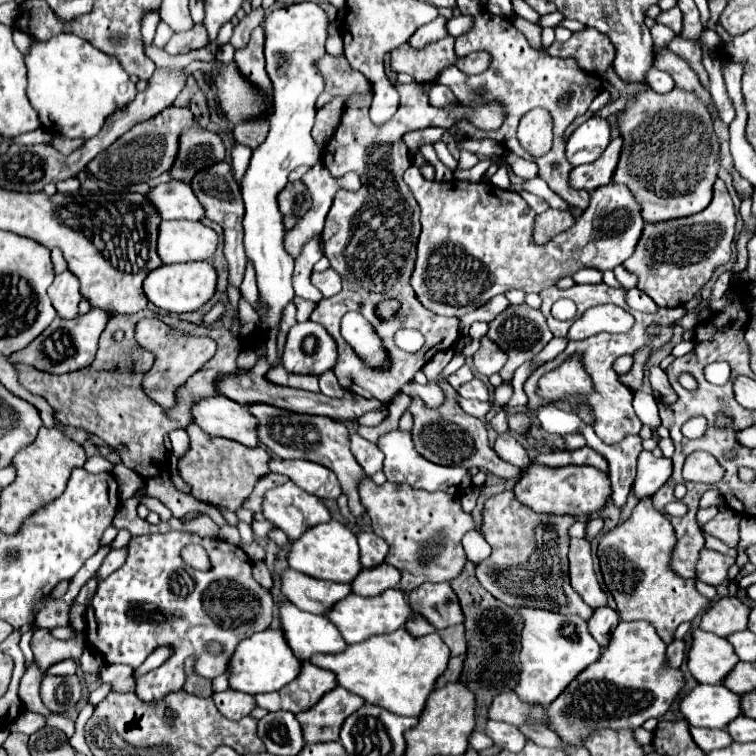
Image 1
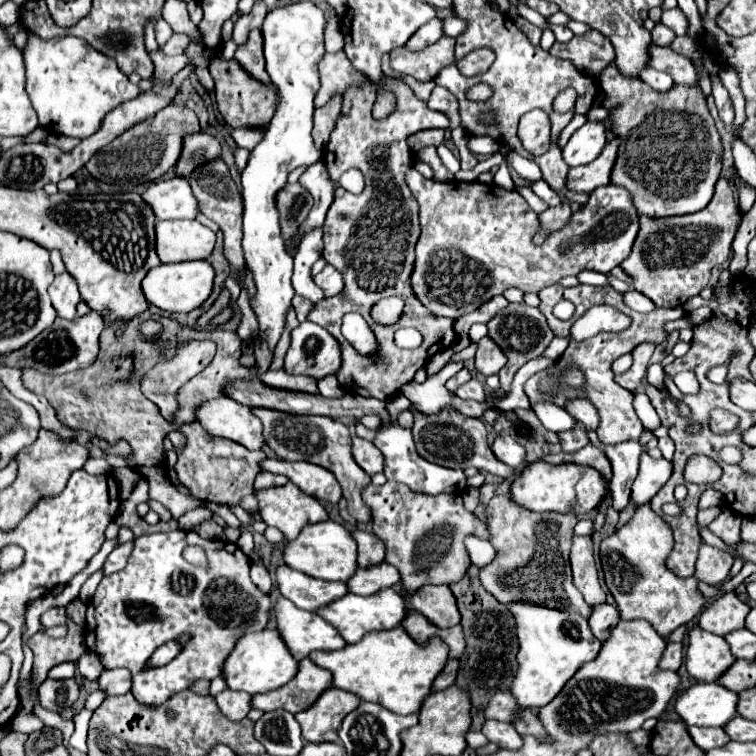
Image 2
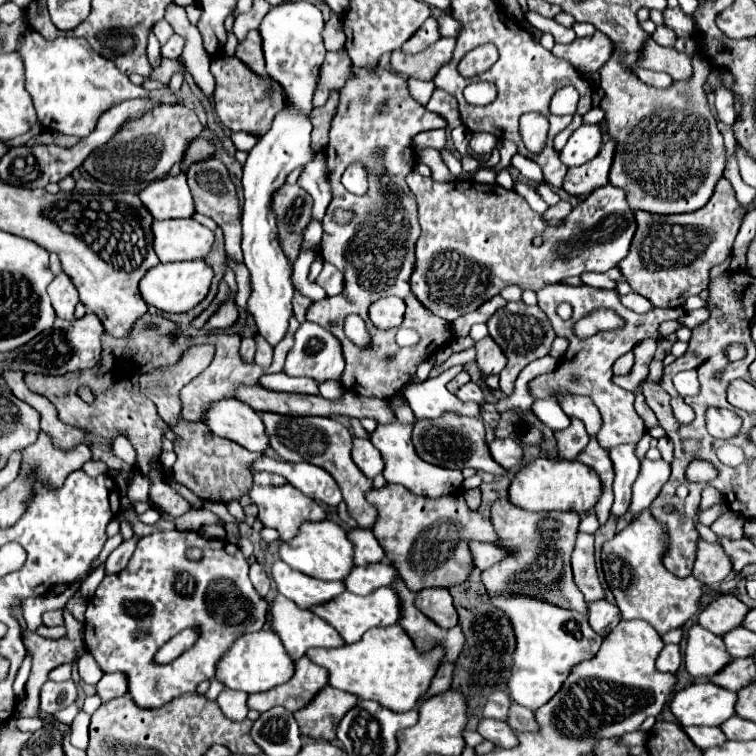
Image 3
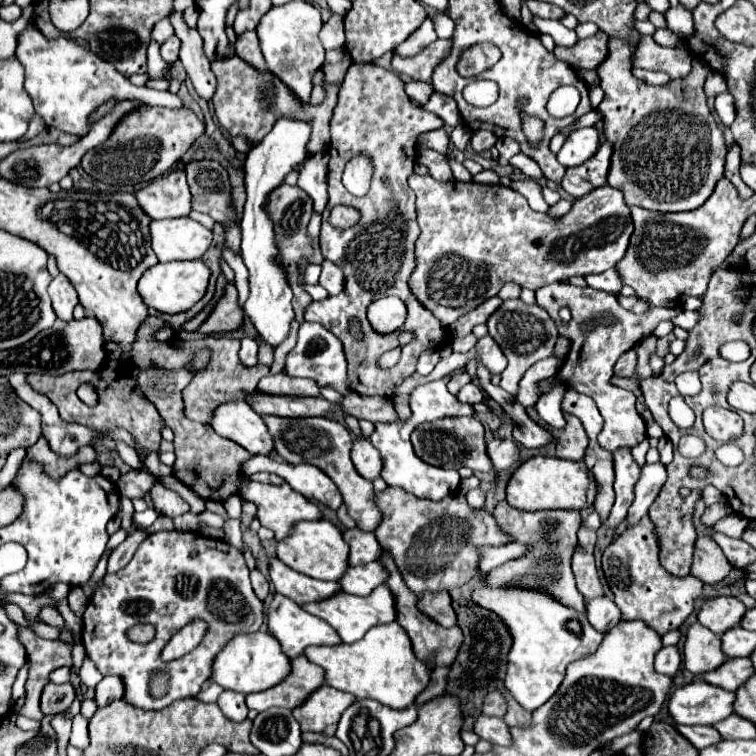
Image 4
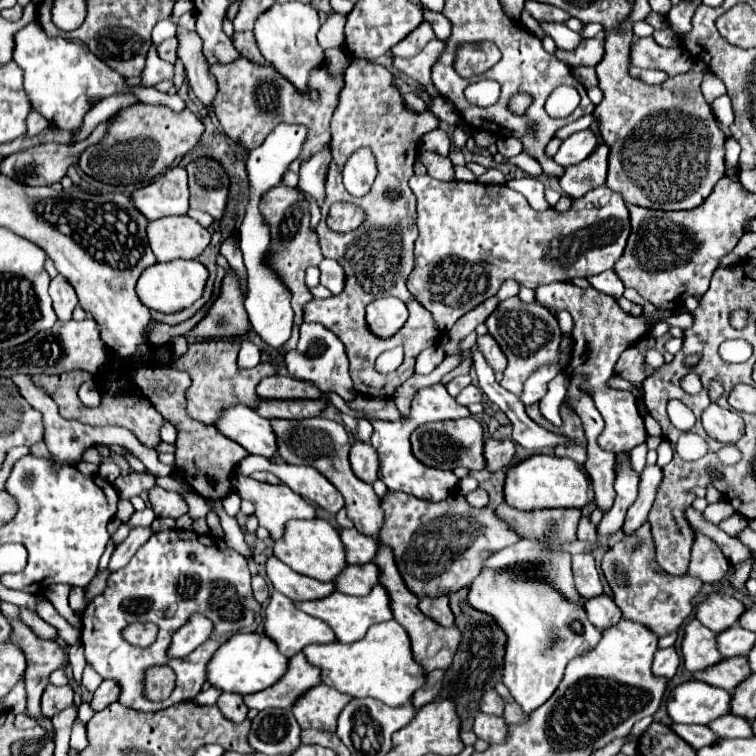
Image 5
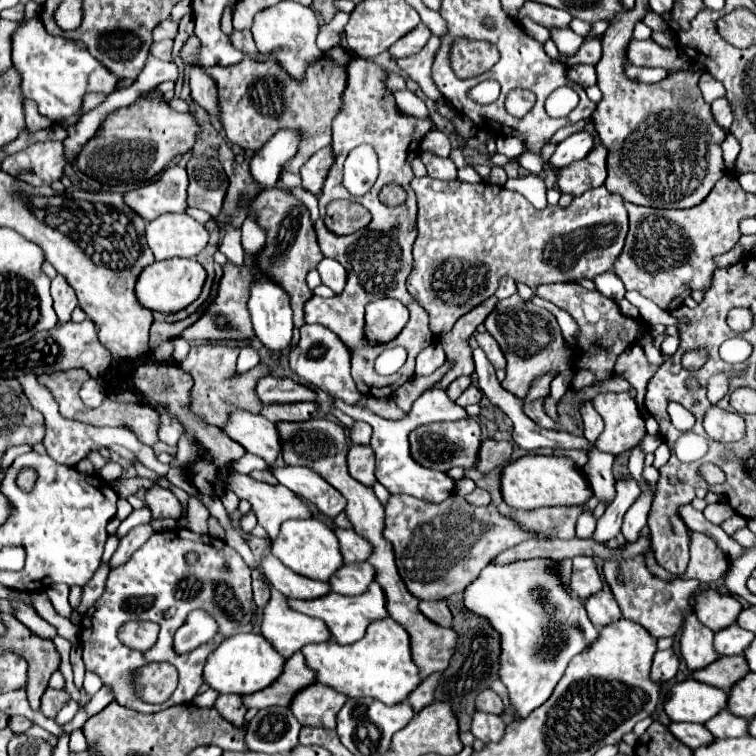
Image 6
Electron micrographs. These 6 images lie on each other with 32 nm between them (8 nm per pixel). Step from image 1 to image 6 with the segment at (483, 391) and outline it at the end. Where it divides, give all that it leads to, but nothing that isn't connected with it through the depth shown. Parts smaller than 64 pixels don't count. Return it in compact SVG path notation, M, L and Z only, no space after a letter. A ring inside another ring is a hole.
M468 386L462 394L460 394L460 398L456 400L460 406L468 406L468 404L476 404L476 402L480 402L482 400L482 390L478 388L478 386Z

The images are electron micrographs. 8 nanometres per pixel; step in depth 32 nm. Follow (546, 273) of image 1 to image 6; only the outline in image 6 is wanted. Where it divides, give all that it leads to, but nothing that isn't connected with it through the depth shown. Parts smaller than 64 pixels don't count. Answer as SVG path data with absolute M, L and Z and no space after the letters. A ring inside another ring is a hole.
M422 176L422 178L414 178L410 182L416 198L418 198L418 238L414 242L414 270L410 272L408 276L408 290L410 294L414 296L414 300L430 314L430 322L432 322L432 332L436 336L444 336L446 332L452 330L454 322L464 316L466 312L470 312L472 308L476 308L480 302L488 300L502 276L510 276L514 278L516 282L524 282L526 286L530 286L532 290L536 290L540 284L552 284L552 282L574 282L574 280L580 280L580 278L594 278L606 270L612 268L612 264L616 262L616 258L620 256L622 248L624 248L624 240L626 240L626 234L628 234L628 212L624 208L624 200L610 192L606 186L600 186L600 188L592 188L588 192L584 192L582 196L574 198L572 204L568 208L560 208L560 206L546 206L544 210L536 210L522 194L518 192L512 192L512 190L506 190L504 186L494 186L494 184L486 184L486 182L480 182L480 184L468 184L468 182L460 182L460 180L450 180L450 182L440 182L440 180L434 180L430 176Z

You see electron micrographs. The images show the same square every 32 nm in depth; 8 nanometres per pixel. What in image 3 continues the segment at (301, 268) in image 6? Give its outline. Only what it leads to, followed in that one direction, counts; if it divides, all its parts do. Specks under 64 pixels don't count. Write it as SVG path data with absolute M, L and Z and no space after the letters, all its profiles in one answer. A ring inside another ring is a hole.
M284 184L274 194L272 206L278 214L278 230L284 252L288 258L296 260L304 228L308 226L308 214L312 212L312 196L298 184ZM296 292L294 294L294 314L296 314L296 318L298 318L298 322L304 322L306 318L306 310L310 308L310 304L312 304L312 300L310 298L306 298L306 296L302 296L300 292Z

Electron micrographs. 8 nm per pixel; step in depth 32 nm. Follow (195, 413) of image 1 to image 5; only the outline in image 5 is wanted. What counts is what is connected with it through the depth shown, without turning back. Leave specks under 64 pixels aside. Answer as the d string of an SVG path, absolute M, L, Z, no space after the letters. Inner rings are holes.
M244 404L224 408L214 426L220 434L244 446L250 454L266 458L276 454L276 436L272 434L270 422Z

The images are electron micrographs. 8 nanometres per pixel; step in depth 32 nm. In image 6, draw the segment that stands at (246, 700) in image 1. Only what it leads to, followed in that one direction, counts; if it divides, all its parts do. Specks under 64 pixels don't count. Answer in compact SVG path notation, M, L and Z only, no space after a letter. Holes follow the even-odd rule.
M220 694L214 706L216 706L218 712L220 712L228 722L232 722L234 726L236 726L236 724L240 724L240 726L244 724L246 706L242 704L242 698L240 698L240 696L236 696L236 694Z

